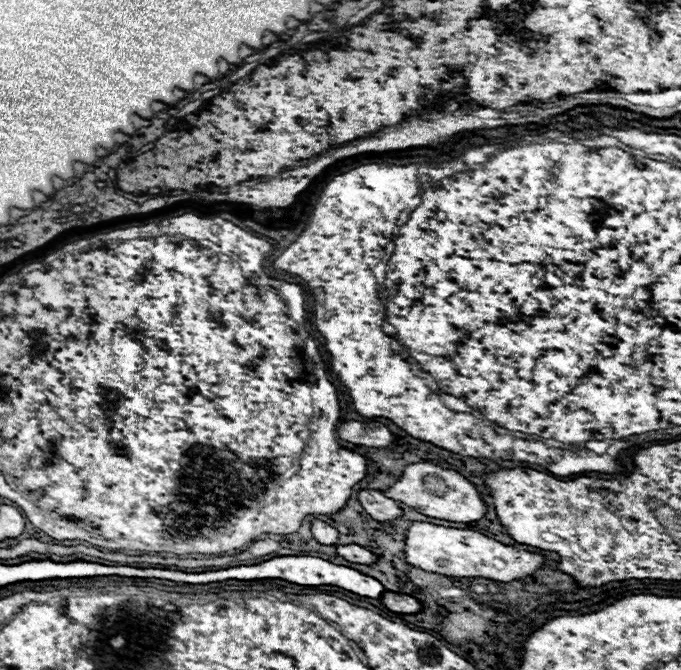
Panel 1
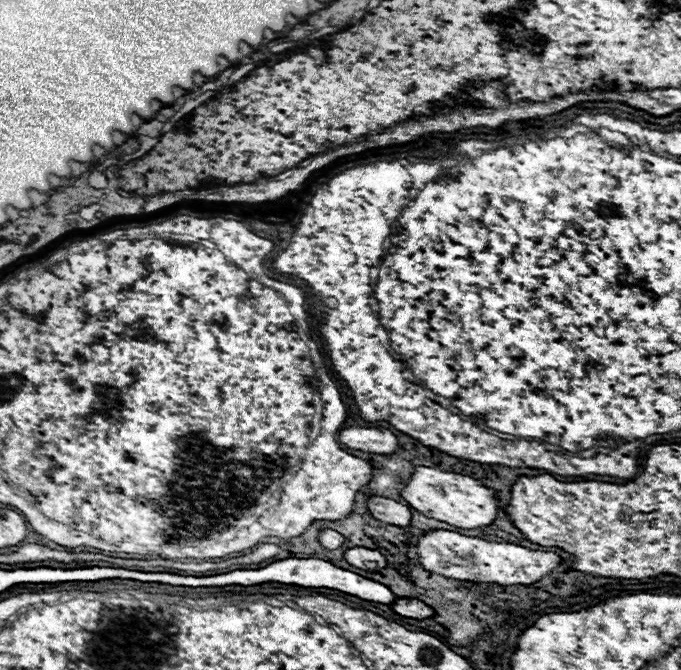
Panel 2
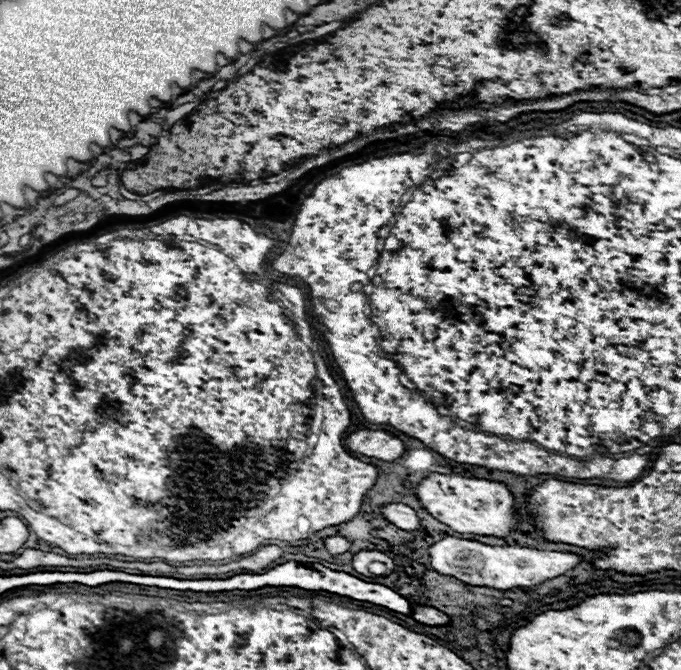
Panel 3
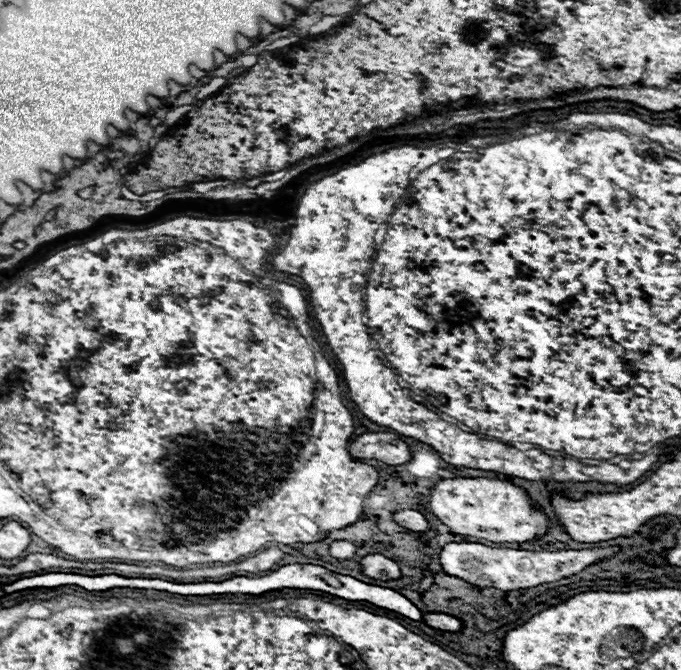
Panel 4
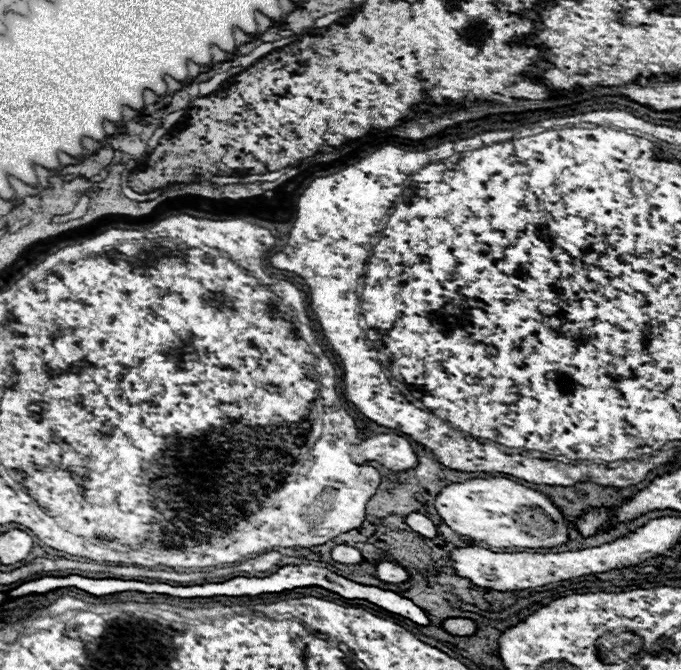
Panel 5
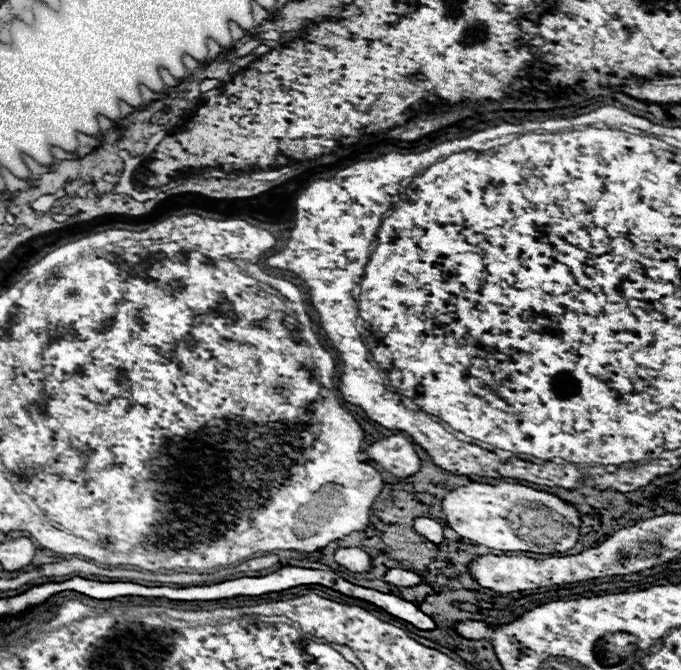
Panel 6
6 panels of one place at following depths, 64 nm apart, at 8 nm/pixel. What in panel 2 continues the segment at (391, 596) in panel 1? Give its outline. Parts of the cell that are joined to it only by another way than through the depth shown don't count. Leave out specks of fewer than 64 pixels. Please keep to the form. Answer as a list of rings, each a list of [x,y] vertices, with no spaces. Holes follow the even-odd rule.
[[[396,598],[396,602],[390,608],[400,616],[408,616],[408,618],[416,618],[416,620],[432,616],[432,608],[416,598]]]

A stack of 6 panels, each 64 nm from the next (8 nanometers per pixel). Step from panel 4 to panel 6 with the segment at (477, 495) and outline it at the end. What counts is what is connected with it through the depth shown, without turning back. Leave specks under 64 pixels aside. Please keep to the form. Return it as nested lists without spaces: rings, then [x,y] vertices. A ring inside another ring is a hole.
[[[498,480],[492,484],[484,482],[470,482],[468,486],[458,486],[450,490],[442,498],[442,512],[446,516],[448,526],[458,532],[458,536],[468,538],[476,544],[484,544],[488,548],[496,550],[522,550],[522,552],[534,552],[534,554],[558,554],[570,550],[578,542],[578,526],[580,526],[580,516],[578,512],[562,502],[558,496],[534,490],[522,484],[510,484],[506,480]]]

